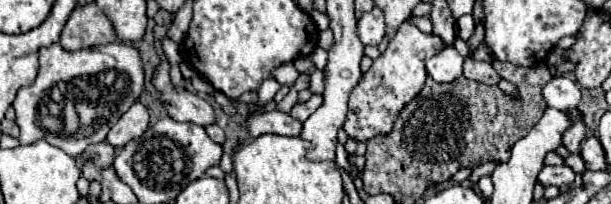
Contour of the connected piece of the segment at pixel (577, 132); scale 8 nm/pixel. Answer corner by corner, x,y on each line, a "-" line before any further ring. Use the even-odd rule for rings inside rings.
569,111
569,113
573,119
573,125
565,131
563,145
569,149
569,153
579,153
579,145
585,139
585,125
583,125
583,119
577,111

